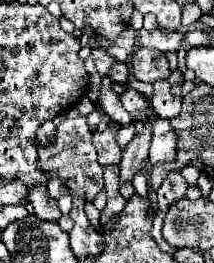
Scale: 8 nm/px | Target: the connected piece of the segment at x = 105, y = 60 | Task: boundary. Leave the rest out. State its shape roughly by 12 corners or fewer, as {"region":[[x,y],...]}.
{"region":[[91,52],[97,72],[107,74],[115,58],[107,52]]}

